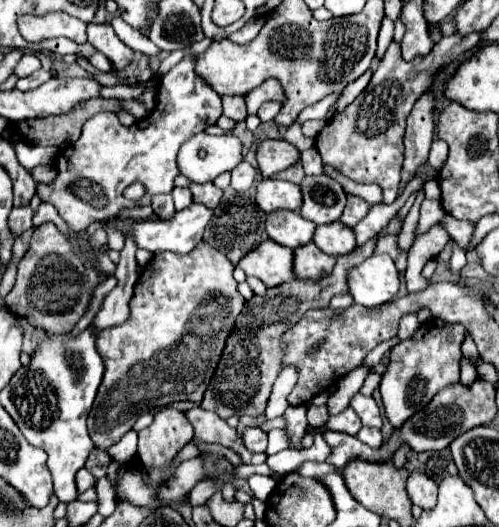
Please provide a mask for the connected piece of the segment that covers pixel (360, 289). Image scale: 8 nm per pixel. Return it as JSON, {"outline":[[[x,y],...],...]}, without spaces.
{"outline":[[[372,255],[362,265],[350,269],[350,295],[354,303],[378,307],[396,297],[400,277],[394,261],[388,255]]]}

